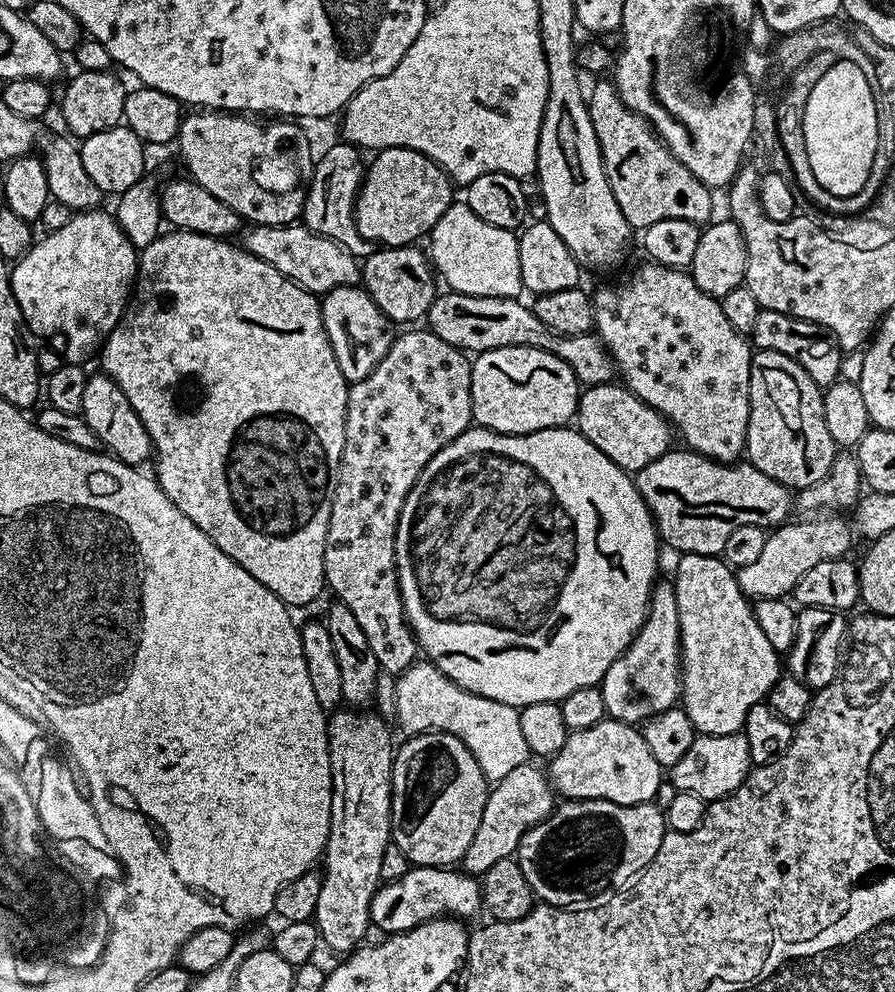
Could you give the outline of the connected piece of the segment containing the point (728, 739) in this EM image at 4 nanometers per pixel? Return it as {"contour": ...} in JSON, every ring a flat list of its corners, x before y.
{"contour":[[743,731,725,736,700,734,690,746,690,750,686,750,686,754,682,754,682,758,678,758,678,762,674,762,670,769,673,784,671,787,677,792,698,794,698,798,706,802,720,800,738,790,738,786,742,786,742,782,753,767,750,742,746,742]]}

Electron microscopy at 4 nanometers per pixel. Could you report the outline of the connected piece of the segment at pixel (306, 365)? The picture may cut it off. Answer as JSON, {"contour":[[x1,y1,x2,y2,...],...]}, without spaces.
{"contour":[[168,230,157,236,154,242,150,242,150,246,146,246,139,253,138,275,134,285,134,291,128,301,128,307,124,310,124,317,116,323,114,330,104,342,102,349,102,357,103,356,103,371,107,372,110,378,114,378,114,382,118,382,118,386,122,386,122,394,126,394,126,398,130,398,130,406,134,406,138,418,142,418,142,422,150,434,150,438,152,439,152,451,154,453,154,465,156,464,154,479,156,483,159,484,161,490,166,494,166,498,170,498,170,502,174,502,174,506,178,506,182,510,182,514,186,514,186,518,190,518,190,522,194,522,194,526,198,526,202,530,202,534,206,534,210,538,210,542,214,542,214,546,218,546,218,550,222,550,222,554,226,554,234,562,238,562,238,566,242,566,242,570,246,570,246,574,258,578,258,582,262,582,262,586,266,586,266,590,270,590,274,593,283,604,295,606,295,604,314,603,315,600,319,598,320,591,325,591,326,588,324,582,326,530,330,526,334,477,336,473,340,471,340,455,344,449,346,402,348,401,348,389,350,387,348,381,344,379,342,370,338,370,338,358,334,358,334,350,330,346,330,338,326,334,324,323,322,322,320,300,317,299,313,293,307,292,305,288,297,286,290,278,278,274,278,270,274,270,274,266,262,262,262,258,258,258,254,254,245,252,243,247,236,245,235,248,235,246,232,245,232,242,229,242,227,239,214,236,203,236,197,232]]}

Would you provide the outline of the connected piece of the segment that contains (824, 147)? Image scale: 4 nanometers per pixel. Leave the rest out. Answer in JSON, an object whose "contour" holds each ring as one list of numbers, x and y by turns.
{"contour":[[837,59,806,101,804,132,814,178,832,196,859,197,871,176,879,144,876,94,869,74,852,61]]}

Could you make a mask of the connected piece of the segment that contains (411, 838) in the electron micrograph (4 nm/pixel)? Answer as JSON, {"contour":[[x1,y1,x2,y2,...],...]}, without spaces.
{"contour":[[445,732,408,736,392,757,391,843,406,854,409,865,446,868,463,861,478,822,482,822,490,781,482,774,472,751]]}

